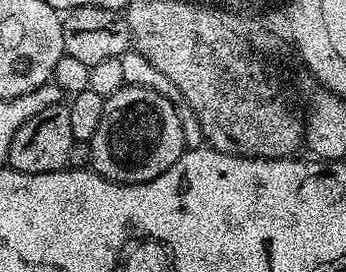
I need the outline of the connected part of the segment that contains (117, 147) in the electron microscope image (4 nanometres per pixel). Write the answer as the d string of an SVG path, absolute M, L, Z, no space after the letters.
M125 84L105 96L102 120L90 144L91 168L107 181L121 181L124 185L158 179L186 151L182 123L172 101L158 95L158 91Z

